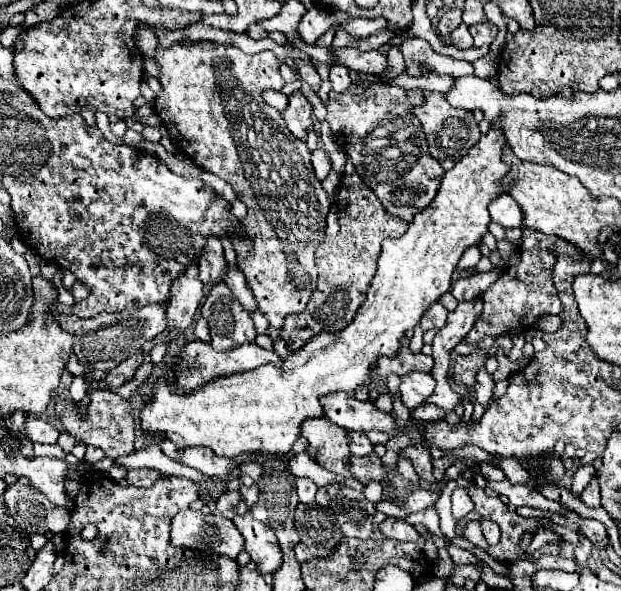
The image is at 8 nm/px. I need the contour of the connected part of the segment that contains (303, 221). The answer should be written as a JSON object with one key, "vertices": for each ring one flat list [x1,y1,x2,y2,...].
{"vertices":[[174,42,170,48,158,44,154,62,160,68,158,80,162,84,162,90,154,100,154,114,168,128,182,152,186,152,200,168,230,182,238,198,248,206,248,216,242,220,242,226,252,238,252,244,240,242,234,236,232,246,236,250,238,268,244,272,248,286,256,296,260,312,268,316,272,324,270,332,276,340,286,316,302,312,316,288,318,272,314,252,324,238,326,214,330,210,330,198,322,188,322,182,314,176,308,146,290,134,280,112,266,106,260,96,266,88,282,90,284,80,280,76,280,62,274,52,244,54,234,46,218,46,214,42]]}

